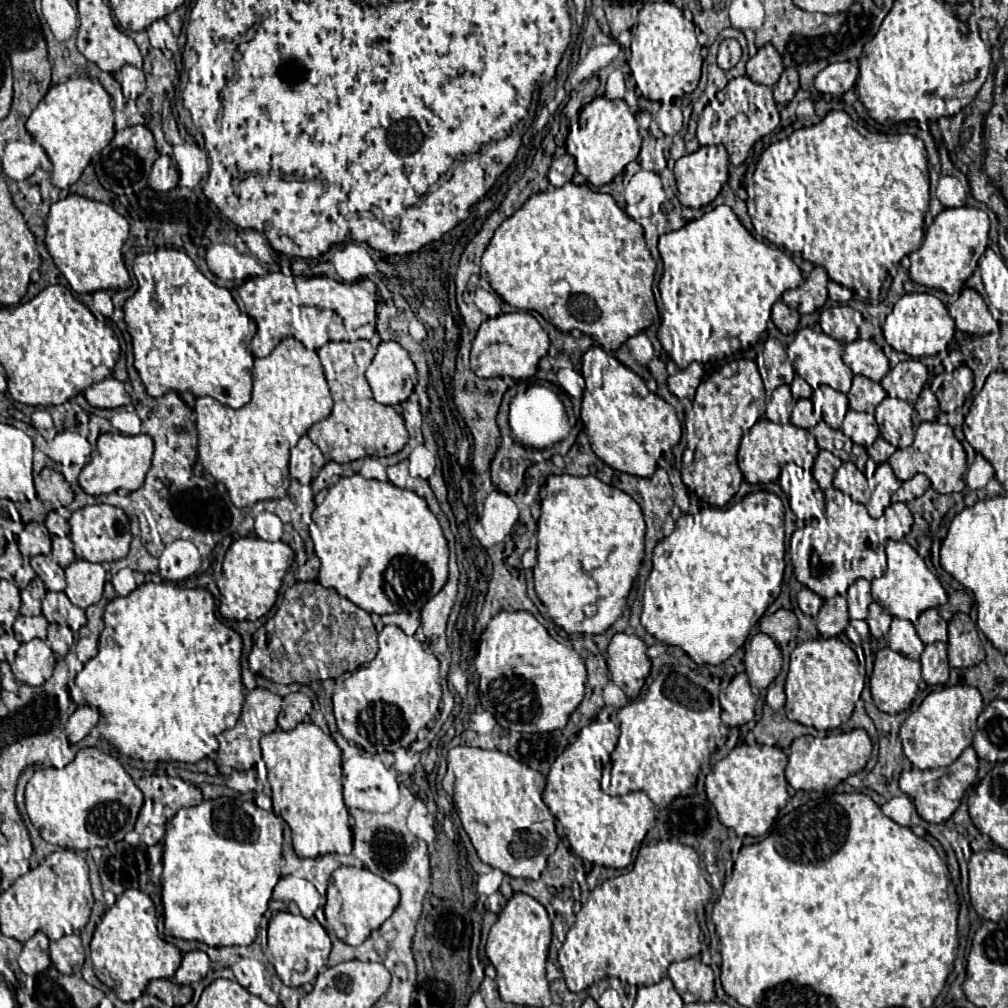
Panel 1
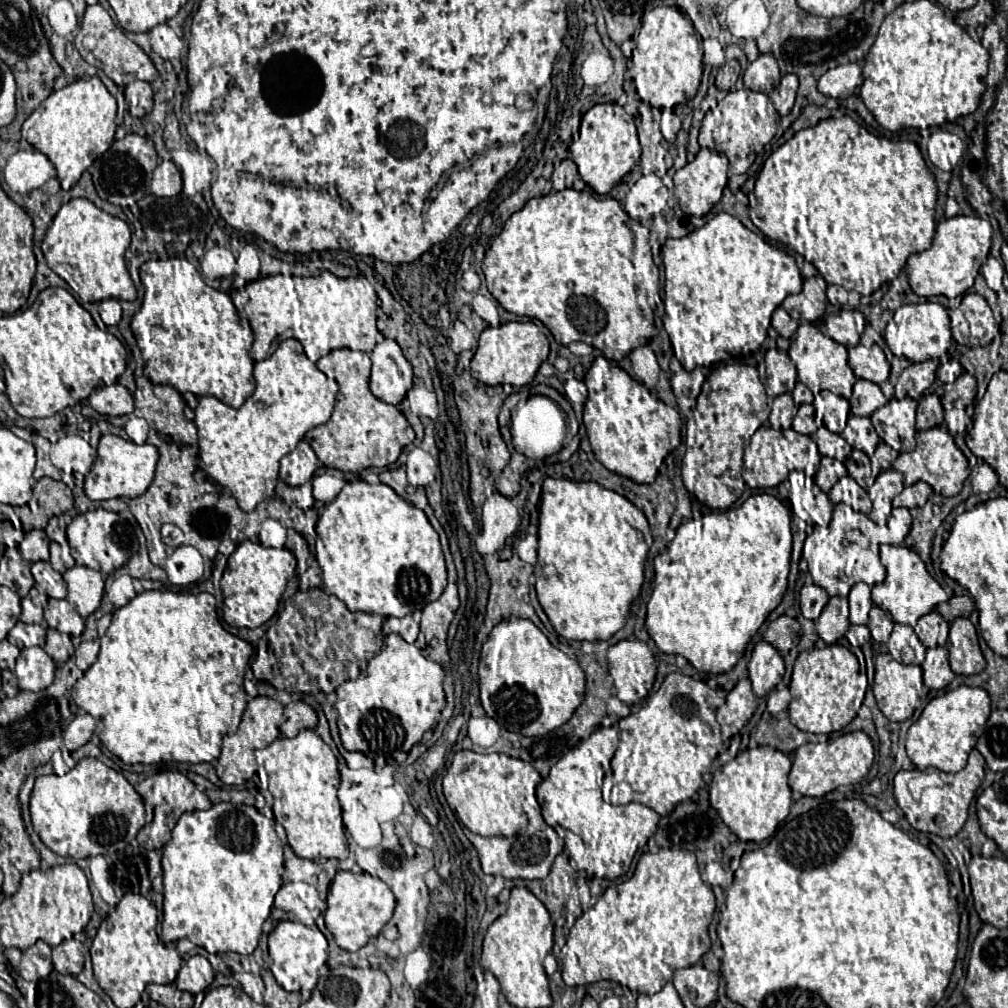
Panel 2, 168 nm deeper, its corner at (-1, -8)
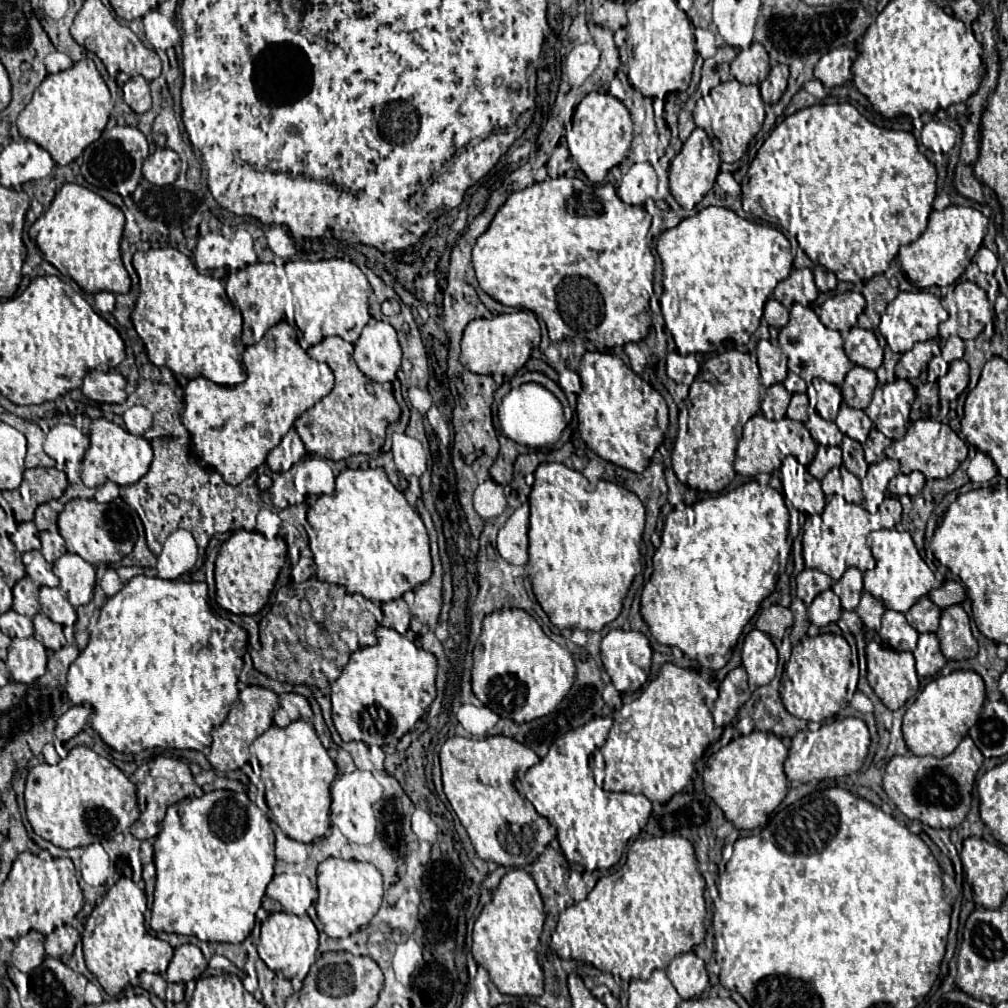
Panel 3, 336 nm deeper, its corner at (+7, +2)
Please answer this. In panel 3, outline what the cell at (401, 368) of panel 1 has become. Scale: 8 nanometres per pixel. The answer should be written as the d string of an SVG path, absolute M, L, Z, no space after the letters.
M371 319L355 343L353 357L357 367L371 381L395 381L397 371L401 369L401 347L395 329L385 321Z

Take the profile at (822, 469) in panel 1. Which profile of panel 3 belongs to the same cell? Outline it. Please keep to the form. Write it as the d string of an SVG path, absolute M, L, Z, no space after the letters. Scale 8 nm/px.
M819 445L815 454L815 459L811 461L807 469L815 479L823 479L833 467L840 467L843 463L841 449L835 447L825 447Z

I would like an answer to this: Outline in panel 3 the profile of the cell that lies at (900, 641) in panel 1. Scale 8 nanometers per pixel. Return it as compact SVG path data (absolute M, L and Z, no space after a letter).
M887 609L883 615L883 625L879 637L885 647L895 651L915 651L919 633L905 621L905 615L899 611Z

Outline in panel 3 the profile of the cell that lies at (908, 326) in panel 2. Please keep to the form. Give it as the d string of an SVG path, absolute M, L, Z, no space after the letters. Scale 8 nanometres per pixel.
M903 291L899 293L885 309L885 313L881 315L881 323L879 323L879 331L881 335L885 337L887 345L891 351L895 353L905 353L909 351L917 341L929 341L933 337L937 337L939 333L939 323L941 323L941 317L943 321L947 319L947 311L943 309L941 301L927 293L927 291Z

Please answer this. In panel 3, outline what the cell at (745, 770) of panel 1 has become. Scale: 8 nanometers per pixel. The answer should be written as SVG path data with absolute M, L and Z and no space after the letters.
M753 731L745 737L733 739L727 747L713 753L707 761L703 783L705 793L717 803L737 829L765 827L773 809L787 795L787 777L783 773L783 761L787 759L787 747L773 733Z

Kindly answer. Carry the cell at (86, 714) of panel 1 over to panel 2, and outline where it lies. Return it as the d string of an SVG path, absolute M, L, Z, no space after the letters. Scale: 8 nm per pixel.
M79 713L65 731L65 737L63 737L65 747L69 751L75 751L75 749L83 747L91 739L93 731L95 731L95 719L87 713Z

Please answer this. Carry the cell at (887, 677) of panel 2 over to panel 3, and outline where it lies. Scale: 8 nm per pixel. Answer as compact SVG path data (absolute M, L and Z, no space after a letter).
M875 641L867 645L867 679L891 711L903 707L905 701L919 691L913 653L895 651Z

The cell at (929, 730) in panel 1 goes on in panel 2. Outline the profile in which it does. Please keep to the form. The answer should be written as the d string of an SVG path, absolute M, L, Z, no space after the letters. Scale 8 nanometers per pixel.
M961 685L953 691L947 691L927 703L921 717L907 731L907 755L917 769L925 771L927 767L937 767L939 771L957 773L965 767L967 755L975 747L977 739L985 731L985 723L991 713L991 699L983 687Z

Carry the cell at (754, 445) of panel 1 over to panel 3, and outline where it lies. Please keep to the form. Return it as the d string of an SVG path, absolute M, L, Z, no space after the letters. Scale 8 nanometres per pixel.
M755 415L743 427L743 435L737 445L735 471L745 477L755 477L757 473L773 473L775 469L781 467L783 459L789 455L795 457L801 465L807 465L814 458L815 451L817 445L803 423L791 421L787 417L781 421L767 421L763 415Z

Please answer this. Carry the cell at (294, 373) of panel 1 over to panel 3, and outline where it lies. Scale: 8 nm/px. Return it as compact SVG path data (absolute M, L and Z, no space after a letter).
M289 323L273 325L259 343L247 347L243 353L243 363L247 369L247 379L237 387L221 387L205 377L191 379L185 387L183 425L191 433L195 455L211 465L229 485L241 485L259 465L263 465L267 453L281 443L295 419L333 389L333 371L325 363L313 361L301 349L297 335Z

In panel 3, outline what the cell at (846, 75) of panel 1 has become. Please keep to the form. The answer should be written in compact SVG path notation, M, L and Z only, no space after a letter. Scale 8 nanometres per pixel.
M847 47L833 49L815 65L815 79L819 79L825 87L837 87L851 79L851 63L853 51Z

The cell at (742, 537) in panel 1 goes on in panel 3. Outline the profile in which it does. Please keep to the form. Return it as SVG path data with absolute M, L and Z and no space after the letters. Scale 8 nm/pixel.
M751 481L751 483L745 483L729 493L723 493L715 497L709 497L707 499L699 500L695 505L689 507L689 511L671 511L667 515L667 525L663 529L663 535L661 535L661 547L655 551L653 555L653 575L651 579L645 583L643 587L643 593L641 593L641 615L645 619L645 623L649 625L649 631L651 635L661 643L661 645L669 645L669 647L679 647L683 651L683 655L687 655L689 659L695 659L699 661L703 667L709 667L709 669L721 669L733 655L733 647L737 645L737 639L739 635L743 633L743 627L749 623L749 619L757 613L761 601L765 597L769 597L775 589L775 583L777 583L777 577L785 571L787 565L787 559L789 559L789 543L787 543L787 533L789 533L789 511L785 507L785 501L783 497L769 485L761 485L757 481Z

